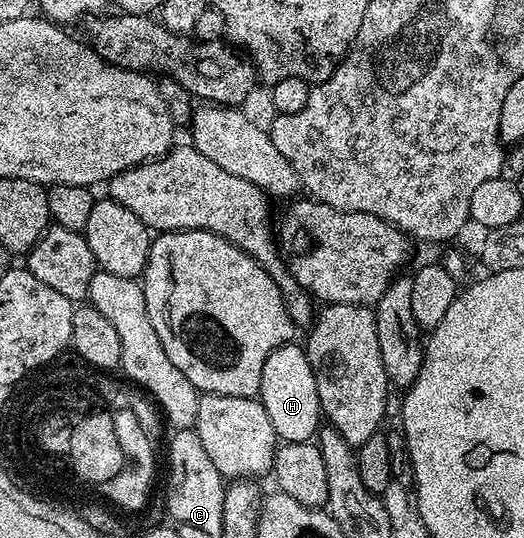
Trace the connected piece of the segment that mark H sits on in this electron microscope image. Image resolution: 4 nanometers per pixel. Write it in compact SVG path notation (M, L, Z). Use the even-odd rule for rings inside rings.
M296 345L279 346L270 352L270 356L266 356L266 365L262 367L262 384L258 397L281 443L313 441L322 426L318 384L314 380L308 351L303 345Z

